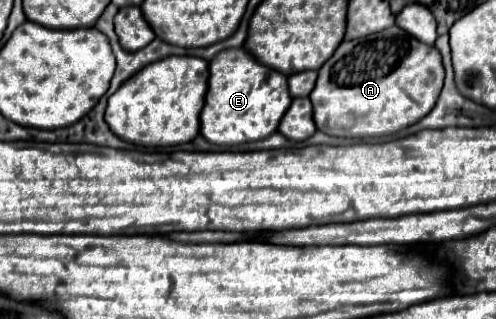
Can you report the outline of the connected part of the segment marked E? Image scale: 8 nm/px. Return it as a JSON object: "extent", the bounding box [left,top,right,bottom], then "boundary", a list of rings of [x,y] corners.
{"extent":[201,48,291,146],"boundary":[[[245,48],[219,52],[209,64],[209,90],[201,112],[201,134],[217,146],[239,146],[271,136],[291,104],[287,76],[257,62]]]}

